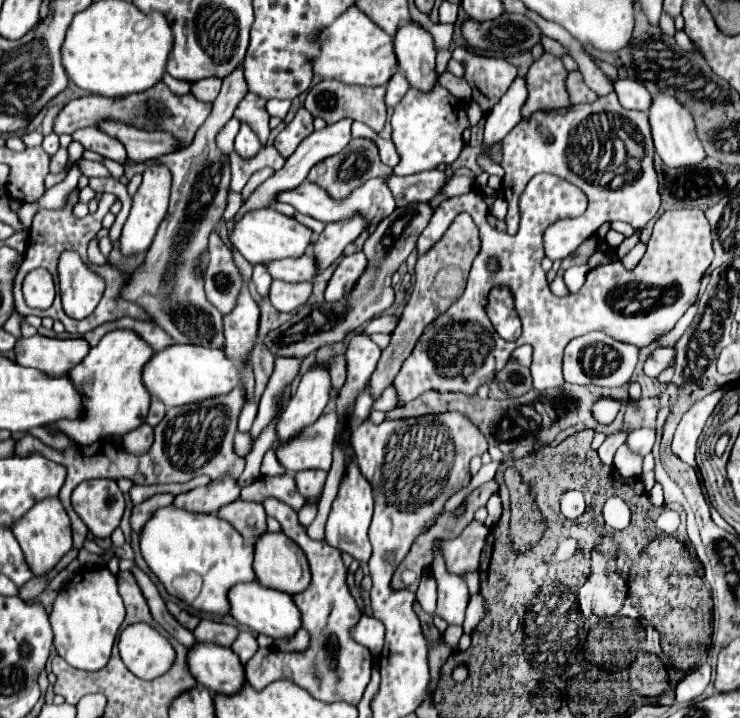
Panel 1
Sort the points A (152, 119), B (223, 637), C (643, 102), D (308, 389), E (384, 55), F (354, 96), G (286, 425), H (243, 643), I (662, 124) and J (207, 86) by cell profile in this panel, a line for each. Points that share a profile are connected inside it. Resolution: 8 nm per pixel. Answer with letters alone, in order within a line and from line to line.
A
B
C
D G
E
F
H
I
J

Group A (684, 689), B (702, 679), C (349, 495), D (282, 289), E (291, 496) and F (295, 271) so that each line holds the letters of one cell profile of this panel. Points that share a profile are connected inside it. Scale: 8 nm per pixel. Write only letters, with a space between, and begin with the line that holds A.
A B
C
D
E
F

